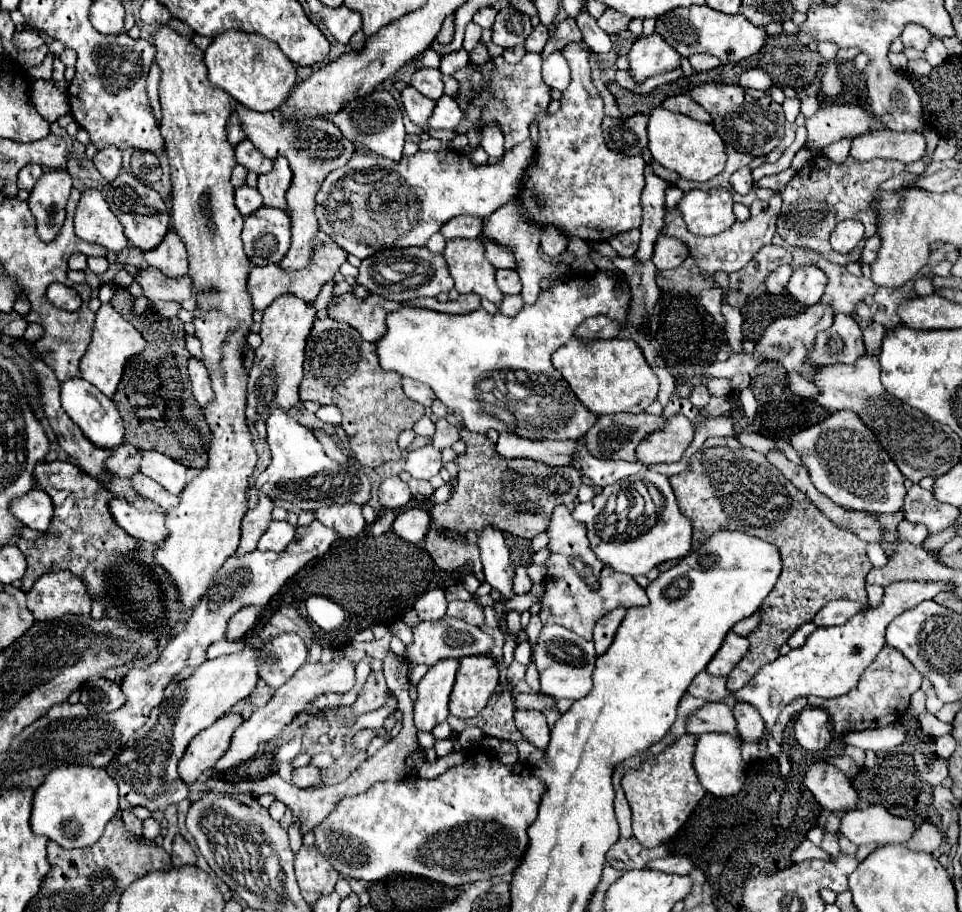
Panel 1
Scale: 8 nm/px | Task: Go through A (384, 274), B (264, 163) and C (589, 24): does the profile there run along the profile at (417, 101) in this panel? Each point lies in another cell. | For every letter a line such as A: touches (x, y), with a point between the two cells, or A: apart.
A: apart
B: apart
C: apart

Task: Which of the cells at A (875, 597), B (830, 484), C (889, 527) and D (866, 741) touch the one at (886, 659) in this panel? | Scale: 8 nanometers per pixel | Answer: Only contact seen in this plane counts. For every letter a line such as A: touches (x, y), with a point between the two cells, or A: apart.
A: apart
B: apart
C: apart
D: touches (868, 728)

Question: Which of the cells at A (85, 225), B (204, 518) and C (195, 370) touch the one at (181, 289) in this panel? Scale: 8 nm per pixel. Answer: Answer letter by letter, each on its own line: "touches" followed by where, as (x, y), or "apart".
A: apart
B: touches (191, 284)
C: apart

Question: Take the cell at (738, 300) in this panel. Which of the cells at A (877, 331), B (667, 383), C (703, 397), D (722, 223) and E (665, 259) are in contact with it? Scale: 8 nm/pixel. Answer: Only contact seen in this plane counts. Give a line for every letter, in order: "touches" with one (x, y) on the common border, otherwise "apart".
A: apart
B: apart
C: apart
D: apart
E: apart

